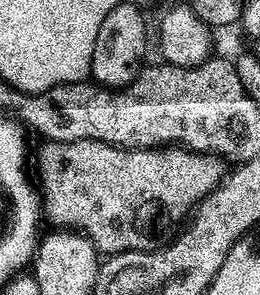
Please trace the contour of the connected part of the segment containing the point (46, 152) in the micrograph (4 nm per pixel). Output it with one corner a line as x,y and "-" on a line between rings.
49,140
40,145
41,210
46,223
48,220
56,229
86,236
96,252
107,256
116,256
119,252
154,252
163,248
176,235
179,220
186,221
193,209
225,179
222,156
195,152
184,146
121,148
118,144
96,140

